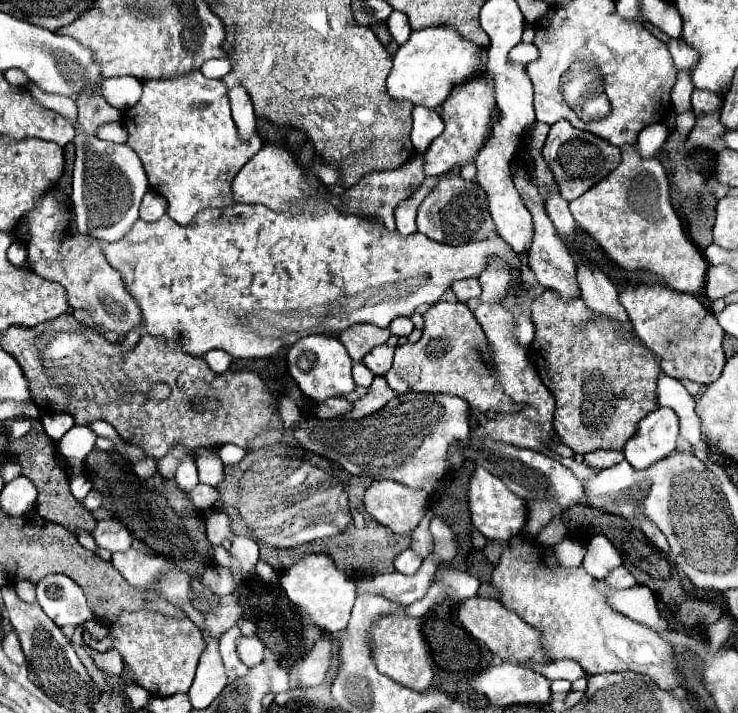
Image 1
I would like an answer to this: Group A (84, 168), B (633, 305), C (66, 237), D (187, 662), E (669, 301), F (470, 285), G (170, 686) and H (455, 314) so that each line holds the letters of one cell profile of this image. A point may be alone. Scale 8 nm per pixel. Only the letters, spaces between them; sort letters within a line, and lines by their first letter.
A
B E
C
D G
F
H

